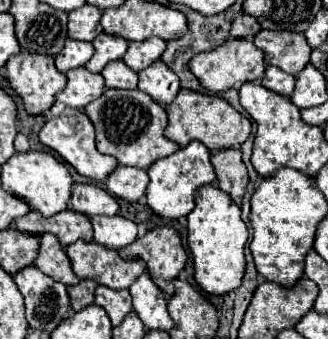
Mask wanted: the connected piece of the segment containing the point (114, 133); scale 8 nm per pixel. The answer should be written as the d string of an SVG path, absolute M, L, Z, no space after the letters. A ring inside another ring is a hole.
M109 88L103 92L101 98L91 102L85 112L97 130L97 150L101 154L115 156L117 162L123 166L147 170L155 160L171 156L179 150L175 142L163 136L163 130L167 126L165 108L159 108L159 104L155 104L147 94L139 90L119 92Z

